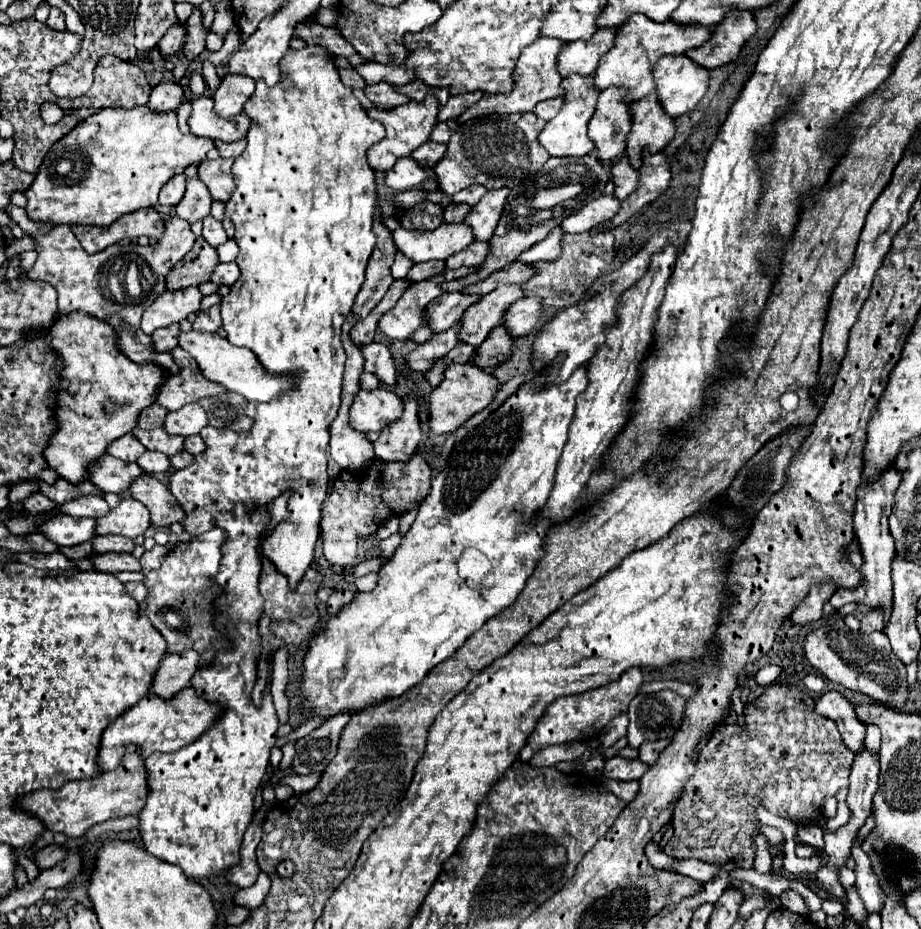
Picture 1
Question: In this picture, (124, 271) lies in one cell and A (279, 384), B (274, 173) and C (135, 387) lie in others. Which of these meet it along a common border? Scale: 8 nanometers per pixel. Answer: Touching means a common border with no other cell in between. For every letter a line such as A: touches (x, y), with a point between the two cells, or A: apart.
A: apart
B: apart
C: touches (90, 315)

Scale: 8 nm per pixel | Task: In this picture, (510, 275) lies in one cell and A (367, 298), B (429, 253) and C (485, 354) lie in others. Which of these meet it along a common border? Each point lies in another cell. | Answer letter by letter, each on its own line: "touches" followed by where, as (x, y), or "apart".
A: apart
B: apart
C: apart

